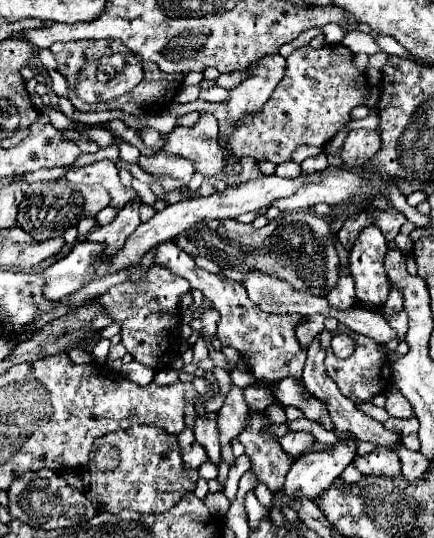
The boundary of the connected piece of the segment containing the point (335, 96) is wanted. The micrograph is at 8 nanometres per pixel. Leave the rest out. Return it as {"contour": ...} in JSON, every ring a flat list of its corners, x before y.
{"contour":[[324,45,320,49,314,47,298,47,286,57,286,75,270,95,266,107,262,107,260,115,250,119,246,127,240,127,230,137,230,149,238,157,252,157,256,161,272,161,276,165,292,161,292,153,300,145,314,145,324,147,348,121,350,111,358,105,364,105,366,95,352,87,352,83,360,81,364,73,360,73,352,61,352,53,344,45]]}

